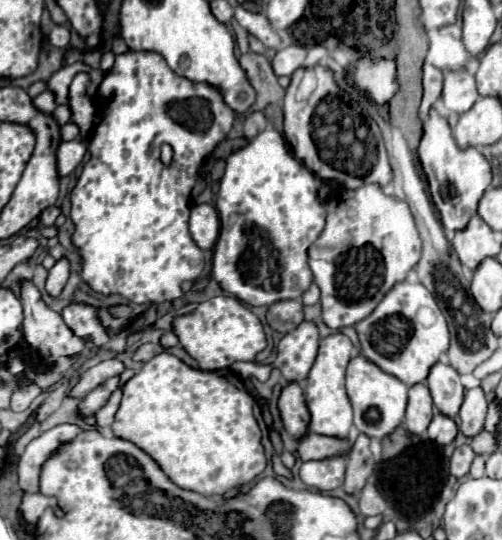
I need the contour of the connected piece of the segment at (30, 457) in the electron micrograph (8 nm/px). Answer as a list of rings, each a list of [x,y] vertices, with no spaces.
[[[57,425],[41,433],[37,439],[33,439],[19,457],[19,465],[17,465],[19,487],[27,493],[37,493],[43,463],[49,457],[53,457],[61,445],[71,443],[79,435],[79,431],[81,429],[77,425]]]

